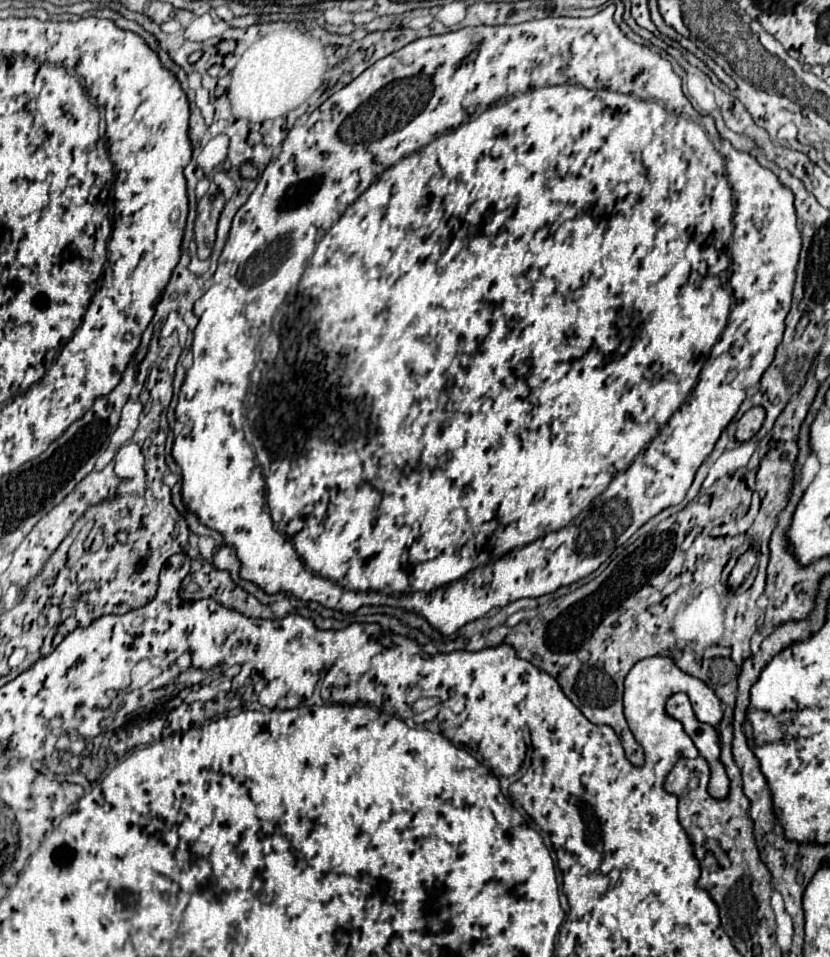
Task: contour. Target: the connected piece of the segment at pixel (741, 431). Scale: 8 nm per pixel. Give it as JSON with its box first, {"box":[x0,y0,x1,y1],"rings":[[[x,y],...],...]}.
{"box":[737,407,765,441],"rings":[[[751,407],[749,411],[745,411],[745,415],[737,421],[737,441],[749,441],[751,437],[755,437],[755,433],[761,429],[761,423],[765,419],[765,409],[763,407]]]}

